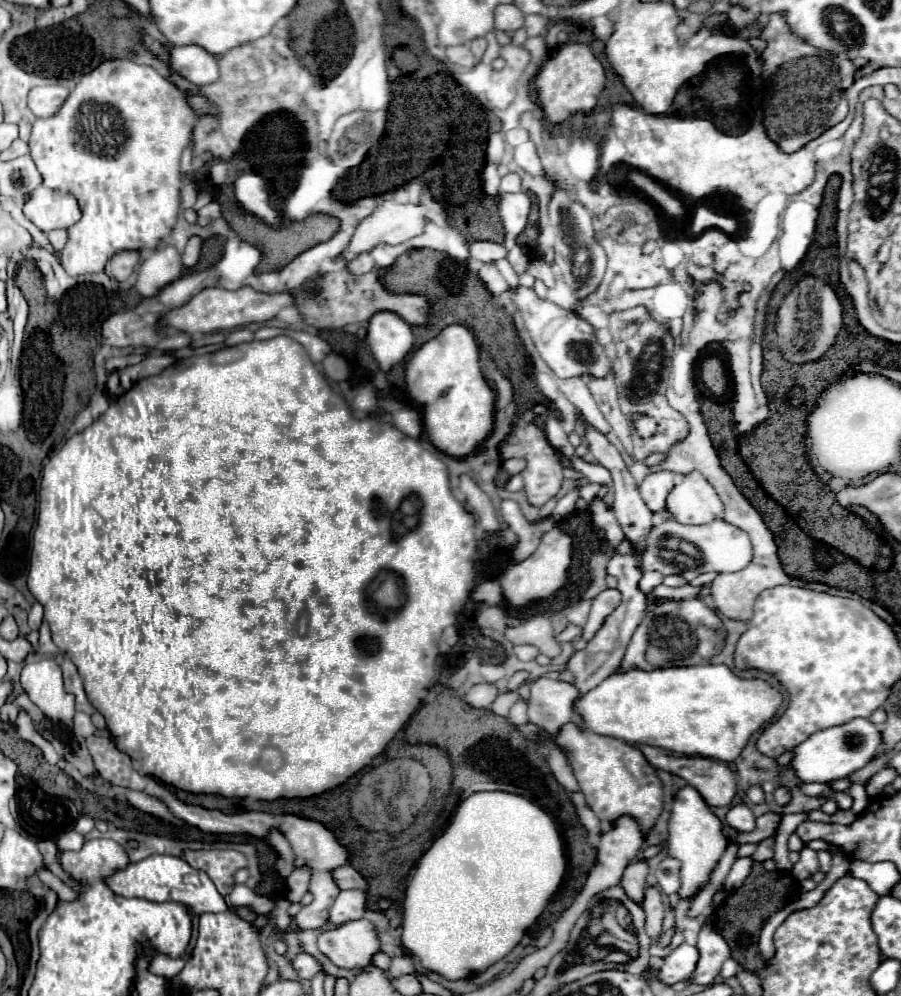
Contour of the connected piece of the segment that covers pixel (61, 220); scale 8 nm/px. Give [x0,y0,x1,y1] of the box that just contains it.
[24,186,82,232]

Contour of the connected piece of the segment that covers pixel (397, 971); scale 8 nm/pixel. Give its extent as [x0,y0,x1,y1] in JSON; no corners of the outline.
[388,954,414,976]

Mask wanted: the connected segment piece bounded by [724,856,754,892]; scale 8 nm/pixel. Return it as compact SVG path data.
M740 856L740 858L736 858L736 862L732 864L732 868L730 868L728 876L726 876L726 884L724 884L728 892L734 892L736 888L742 886L744 878L748 876L748 872L752 868L752 862L754 862L752 856Z

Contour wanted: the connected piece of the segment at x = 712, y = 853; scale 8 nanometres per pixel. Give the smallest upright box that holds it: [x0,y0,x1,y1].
[666,786,726,898]

